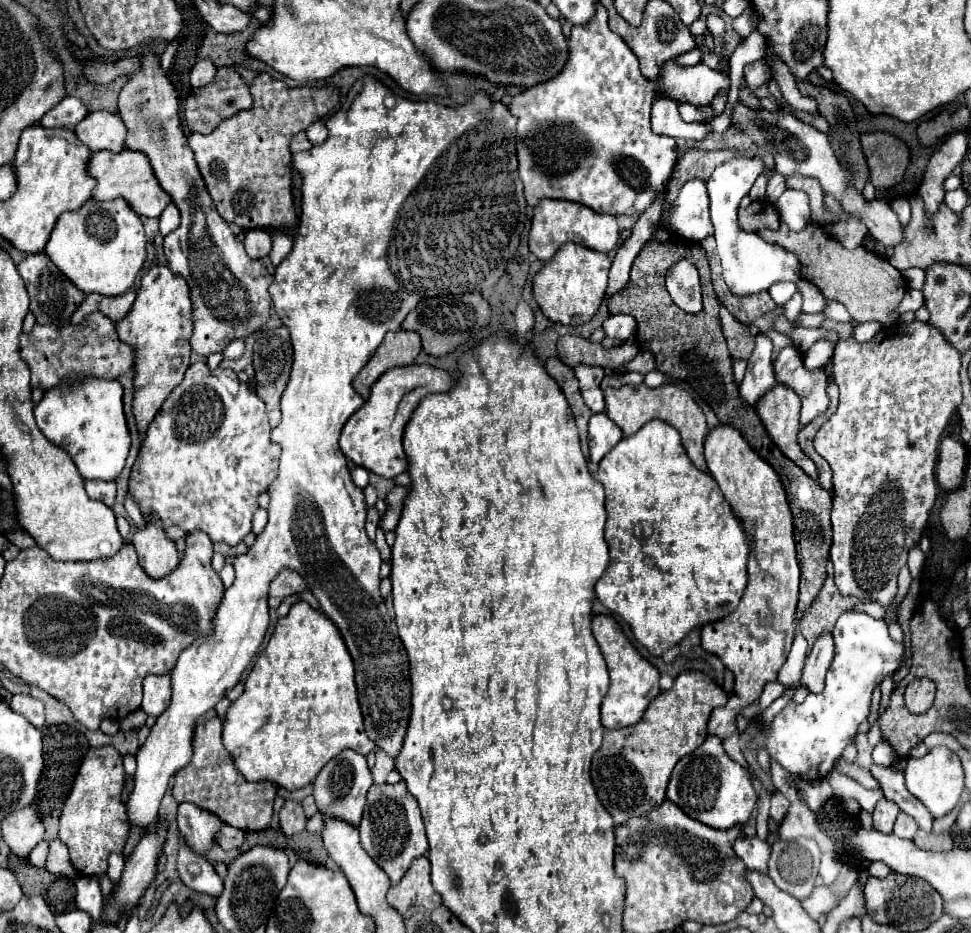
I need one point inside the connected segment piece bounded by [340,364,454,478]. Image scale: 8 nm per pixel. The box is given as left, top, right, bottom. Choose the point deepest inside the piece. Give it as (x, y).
(372, 438)

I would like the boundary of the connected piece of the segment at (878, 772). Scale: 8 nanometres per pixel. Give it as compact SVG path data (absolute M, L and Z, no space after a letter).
M872 764L870 772L876 778L876 782L880 784L880 788L884 790L884 796L888 800L894 800L898 804L898 808L902 812L906 812L908 816L912 816L922 830L932 830L932 822L934 822L932 814L928 812L928 808L924 808L924 804L920 804L920 800L916 800L904 788L902 772L894 770L892 766L880 766L880 764Z

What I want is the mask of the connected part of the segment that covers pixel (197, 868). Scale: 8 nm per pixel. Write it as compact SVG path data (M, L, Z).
M178 832L178 838L180 838L180 852L178 852L176 870L178 870L180 880L194 892L220 896L222 882L220 882L220 876L216 874L214 866L210 866L210 862L204 860L200 854L190 852L188 844L184 844L184 838L180 832Z

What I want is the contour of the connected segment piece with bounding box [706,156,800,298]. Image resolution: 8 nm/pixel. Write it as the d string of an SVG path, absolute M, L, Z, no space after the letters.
M734 156L734 158L726 160L724 164L716 166L716 170L712 172L712 178L706 182L708 194L710 194L710 216L712 216L712 224L716 228L714 238L718 242L718 256L722 262L722 280L726 282L728 290L740 298L768 290L772 286L772 282L776 282L776 280L800 282L800 272L798 272L800 264L798 264L796 256L792 256L792 252L764 242L758 234L746 234L738 226L738 220L736 220L740 200L750 192L756 178L762 174L768 174L768 172L770 172L770 168L756 156L752 156L752 158L750 156Z

